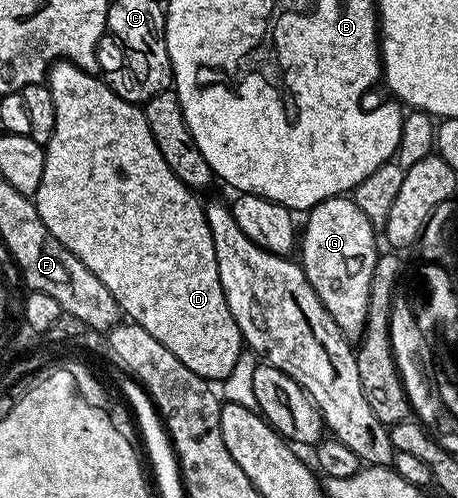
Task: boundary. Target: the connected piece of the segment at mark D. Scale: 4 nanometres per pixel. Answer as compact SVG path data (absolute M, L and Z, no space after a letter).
M58 60L50 66L47 85L55 100L55 132L51 132L51 140L44 147L43 180L39 180L39 188L35 195L37 211L43 224L47 224L51 236L55 236L55 240L59 240L59 244L66 246L72 254L79 256L79 260L83 260L83 264L87 264L87 268L95 272L99 280L103 280L107 292L115 296L115 300L121 306L122 315L130 323L142 326L147 332L151 332L151 336L155 336L155 340L159 340L159 344L163 344L167 352L179 356L179 360L183 360L183 364L191 368L191 372L195 372L199 377L206 380L214 380L213 378L223 380L229 375L231 368L235 368L235 360L239 360L239 356L243 353L243 339L235 317L228 310L223 286L219 282L215 244L212 242L211 228L208 227L205 219L204 205L200 201L197 203L198 195L183 185L167 166L167 161L164 160L155 142L155 136L151 134L148 122L144 118L142 107L134 104L128 97L120 98L107 83L109 82L104 77L88 70L80 70L73 62Z

